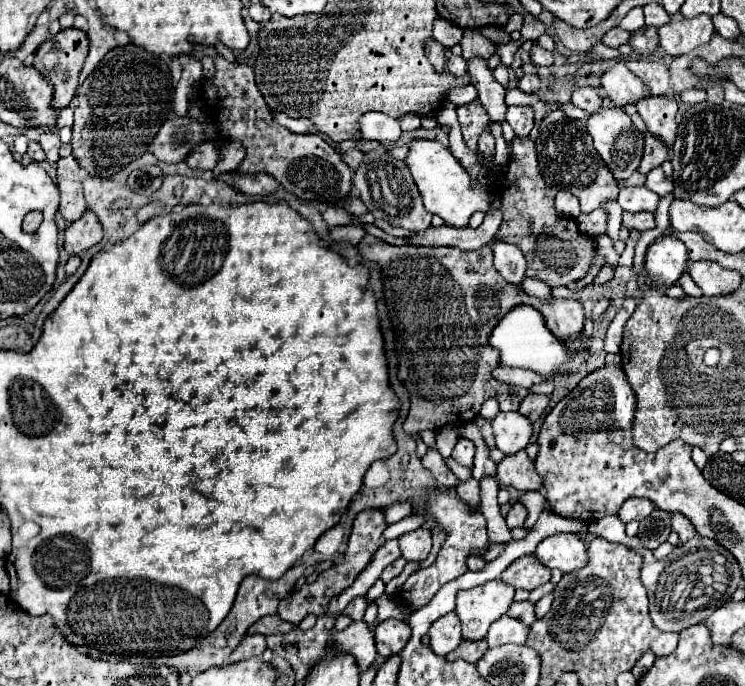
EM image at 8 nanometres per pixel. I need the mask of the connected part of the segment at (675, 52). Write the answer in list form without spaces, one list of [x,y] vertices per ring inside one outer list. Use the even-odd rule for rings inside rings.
[[[693,17],[693,19],[671,19],[669,25],[663,25],[659,29],[661,37],[661,49],[671,57],[681,57],[689,51],[693,51],[699,45],[709,43],[713,35],[713,23],[711,17]]]

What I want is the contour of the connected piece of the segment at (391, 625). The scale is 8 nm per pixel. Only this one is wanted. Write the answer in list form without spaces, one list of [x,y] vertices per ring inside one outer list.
[[[385,619],[375,629],[377,653],[383,659],[389,659],[391,655],[399,655],[403,651],[405,643],[409,641],[409,637],[411,637],[411,629],[409,629],[409,625],[405,621]]]

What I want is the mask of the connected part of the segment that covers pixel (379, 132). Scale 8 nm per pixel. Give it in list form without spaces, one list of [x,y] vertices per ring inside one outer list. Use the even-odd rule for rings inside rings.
[[[365,113],[361,119],[361,133],[367,141],[395,143],[401,137],[401,127],[397,119],[385,117],[383,113]]]

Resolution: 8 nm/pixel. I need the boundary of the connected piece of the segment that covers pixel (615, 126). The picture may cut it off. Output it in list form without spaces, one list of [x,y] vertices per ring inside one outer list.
[[[599,109],[595,115],[589,117],[587,121],[587,131],[593,137],[595,149],[601,155],[601,159],[605,161],[605,165],[609,167],[609,171],[613,173],[613,177],[617,181],[627,179],[633,171],[637,171],[641,157],[643,157],[643,133],[635,129],[633,121],[629,119],[629,115],[623,109]]]

